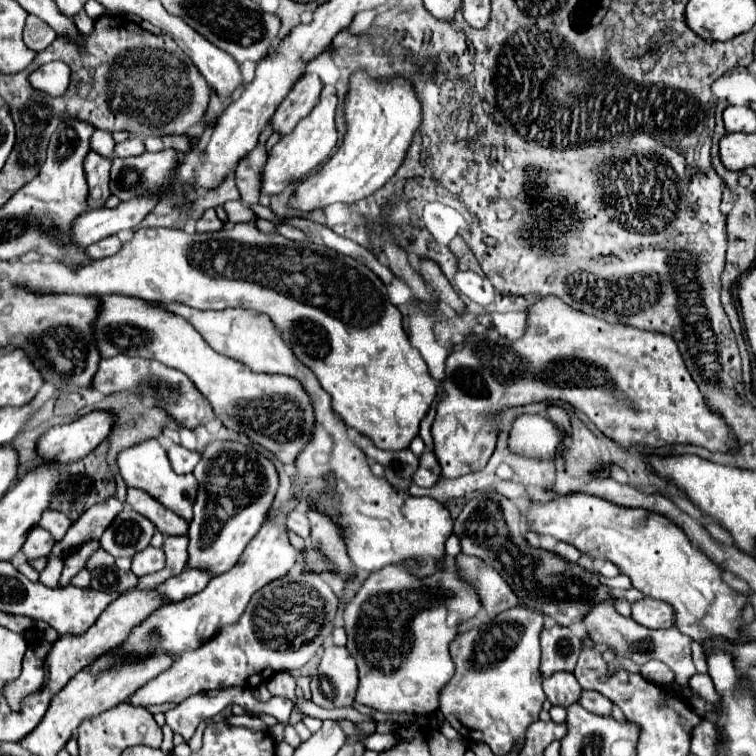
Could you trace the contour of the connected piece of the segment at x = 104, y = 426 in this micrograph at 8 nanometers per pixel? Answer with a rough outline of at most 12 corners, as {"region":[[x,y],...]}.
{"region":[[90,412],[50,428],[38,440],[46,460],[90,454],[114,426],[110,412]]}

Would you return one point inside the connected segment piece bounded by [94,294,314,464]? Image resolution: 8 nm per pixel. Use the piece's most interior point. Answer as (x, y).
(130, 325)

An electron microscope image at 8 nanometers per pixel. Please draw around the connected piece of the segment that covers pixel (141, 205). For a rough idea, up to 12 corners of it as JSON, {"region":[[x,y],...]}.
{"region":[[160,194],[130,198],[112,210],[90,210],[72,224],[72,238],[90,246],[134,230]]}

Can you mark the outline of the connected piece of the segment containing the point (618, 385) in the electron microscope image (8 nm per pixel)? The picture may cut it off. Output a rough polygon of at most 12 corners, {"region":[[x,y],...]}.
{"region":[[554,296],[446,358],[444,478],[508,406],[562,402],[624,450],[738,450],[674,338]]}

